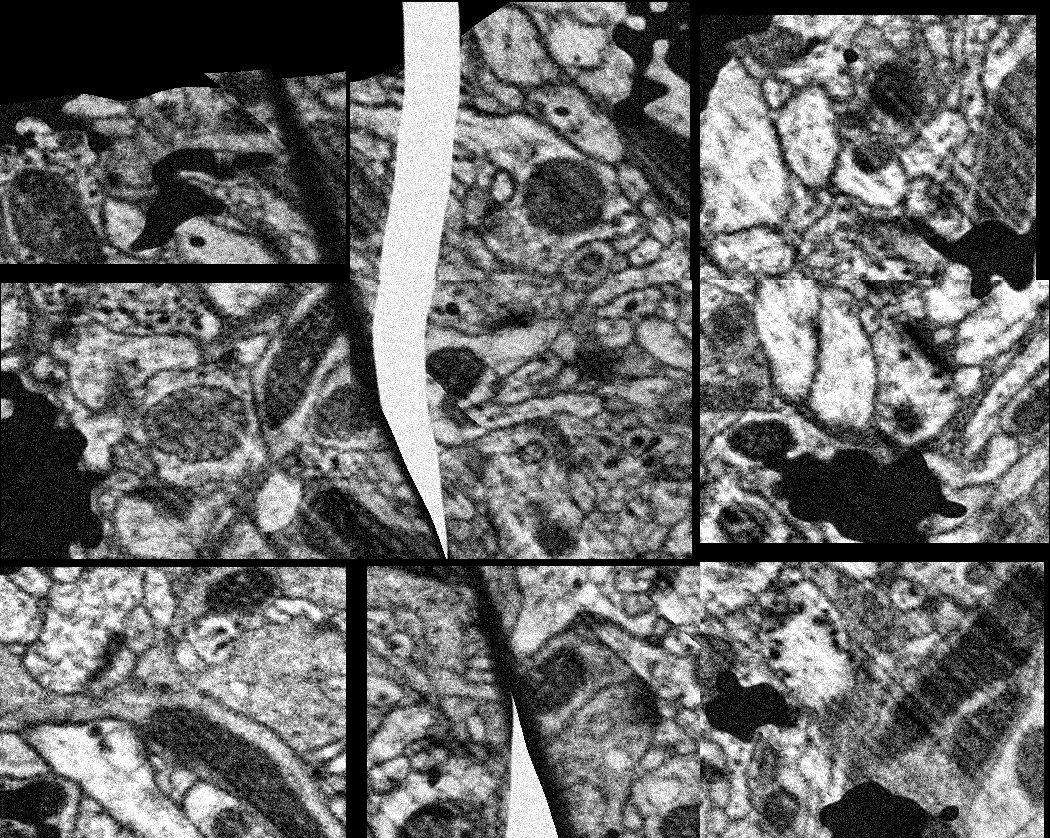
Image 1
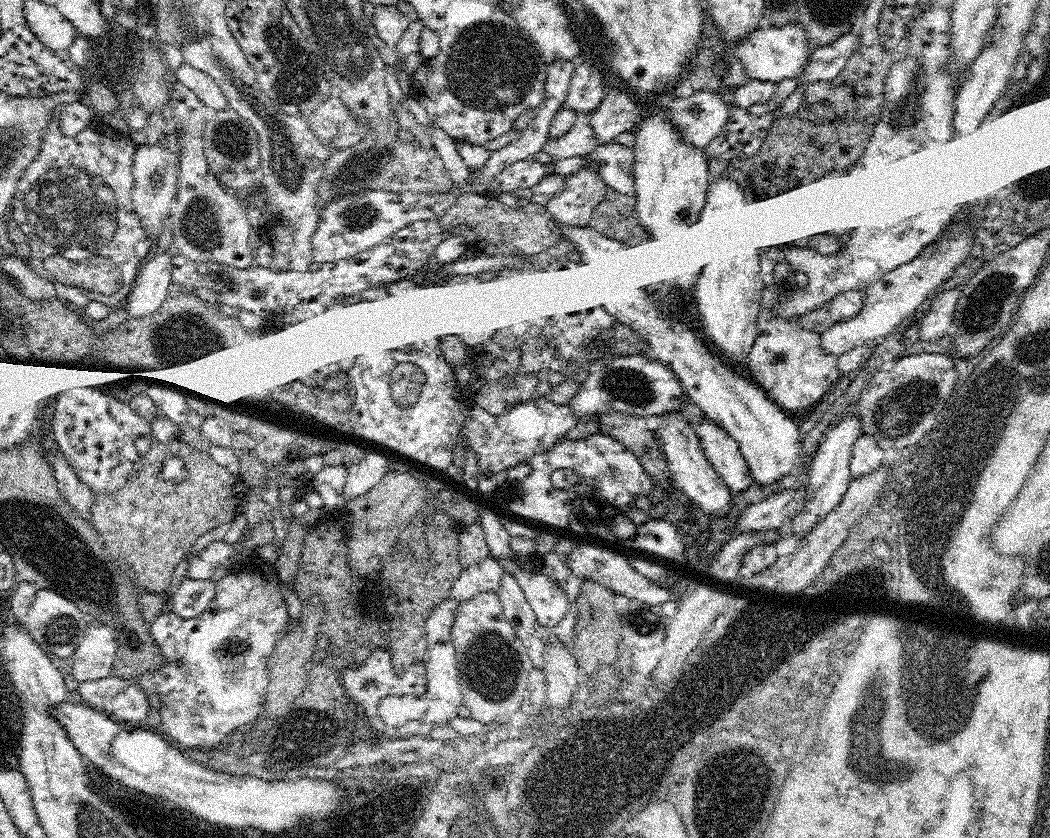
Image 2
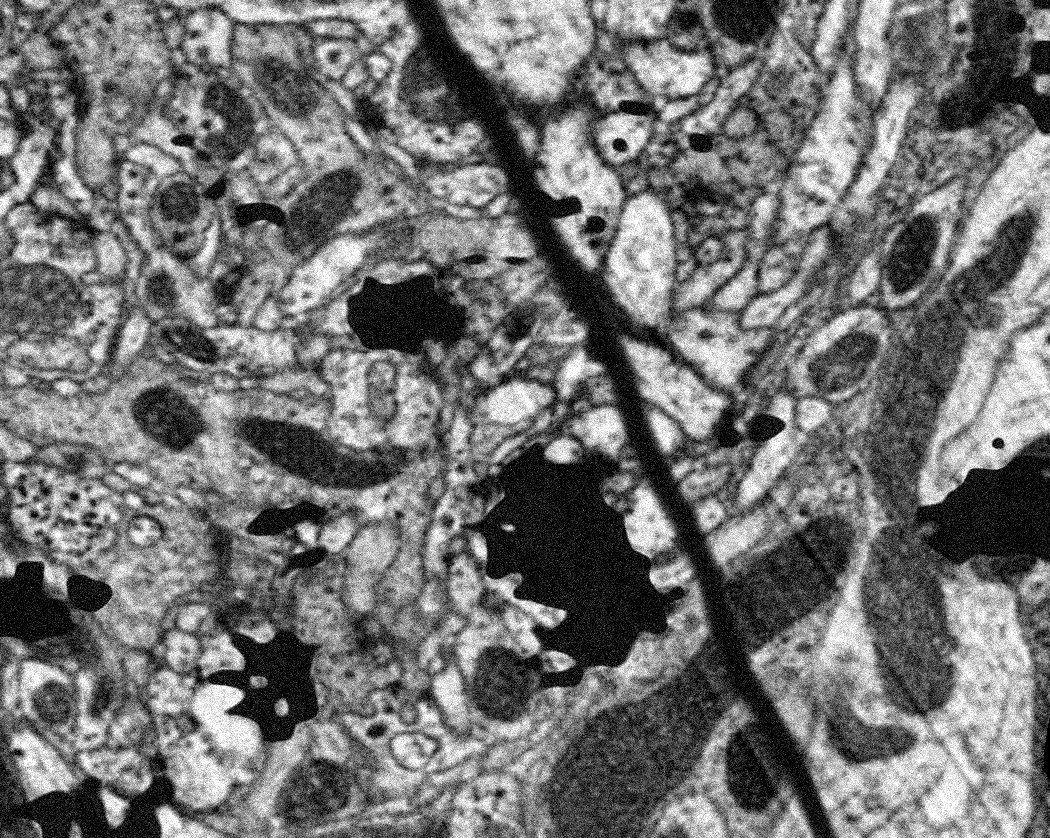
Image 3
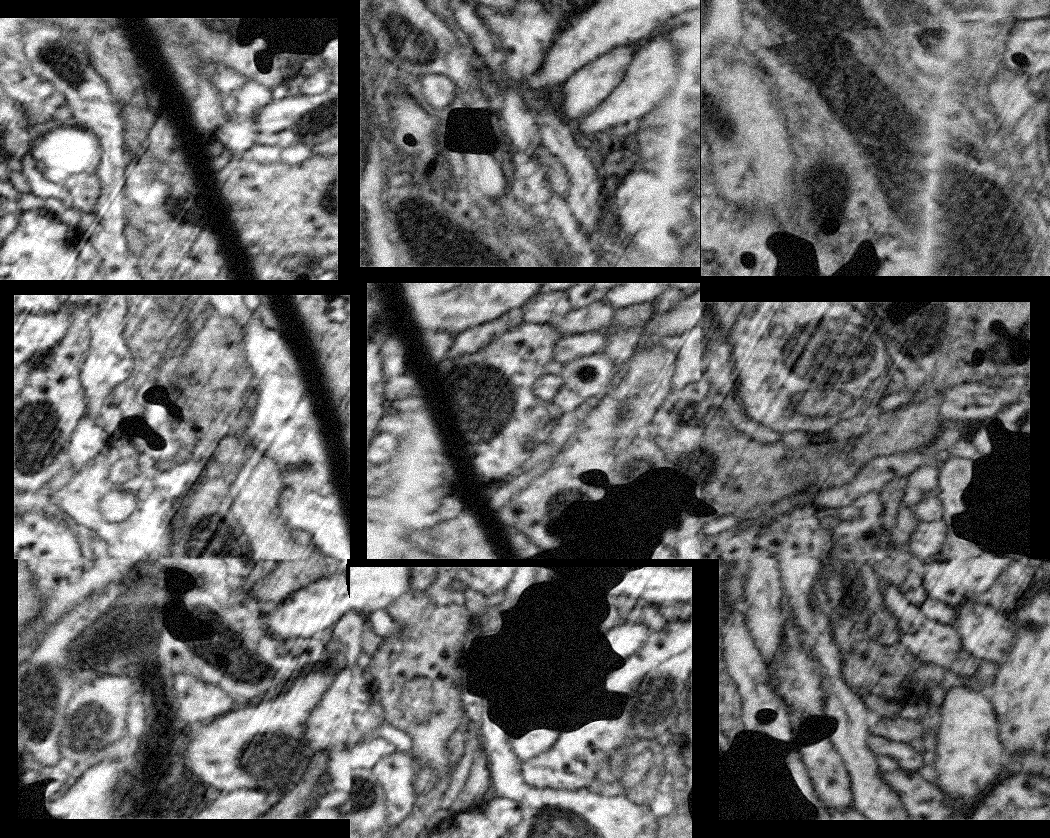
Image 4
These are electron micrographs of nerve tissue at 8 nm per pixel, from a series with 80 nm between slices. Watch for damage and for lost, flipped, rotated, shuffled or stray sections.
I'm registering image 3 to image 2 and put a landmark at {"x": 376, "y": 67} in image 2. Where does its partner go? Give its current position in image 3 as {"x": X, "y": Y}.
{"x": 325, "y": 101}

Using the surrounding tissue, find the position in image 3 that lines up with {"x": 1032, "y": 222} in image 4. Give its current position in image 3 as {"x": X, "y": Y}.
{"x": 540, "y": 766}

